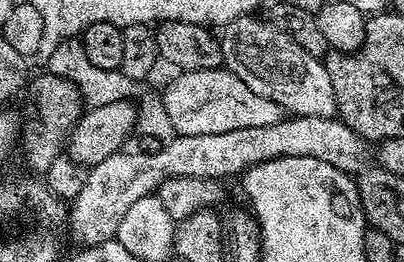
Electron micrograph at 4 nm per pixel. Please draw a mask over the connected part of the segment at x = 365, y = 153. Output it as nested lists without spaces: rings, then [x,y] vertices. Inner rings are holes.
[[[285,116],[275,124],[267,124],[263,128],[235,128],[235,132],[215,132],[211,136],[187,136],[177,134],[166,141],[165,147],[154,154],[125,154],[118,152],[107,156],[107,160],[99,160],[99,164],[88,167],[87,177],[83,184],[83,192],[71,199],[67,210],[67,226],[73,229],[75,237],[85,246],[94,246],[117,237],[119,223],[127,216],[131,204],[140,198],[148,198],[168,178],[229,178],[250,170],[255,164],[275,160],[283,156],[311,156],[315,160],[323,160],[344,174],[356,176],[366,169],[371,162],[371,146],[366,139],[360,138],[354,130],[342,122],[340,117],[324,118],[323,116]]]

